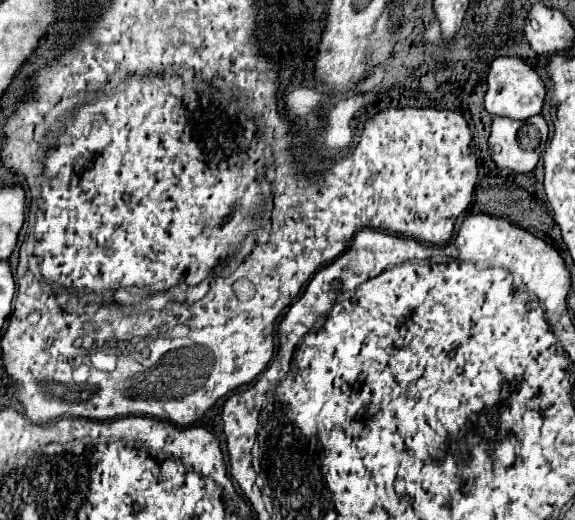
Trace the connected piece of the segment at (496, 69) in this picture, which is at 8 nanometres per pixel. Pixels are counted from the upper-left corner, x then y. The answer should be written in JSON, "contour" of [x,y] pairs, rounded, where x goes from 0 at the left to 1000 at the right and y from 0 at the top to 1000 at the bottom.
{"contour":[[[897,108],[863,112],[849,131],[845,162],[849,162],[849,173],[842,181],[842,208],[856,223],[883,223],[883,227],[911,231],[918,223],[939,219],[946,185],[950,185],[950,169],[939,146],[922,127],[915,127],[908,112],[897,112]]]}

